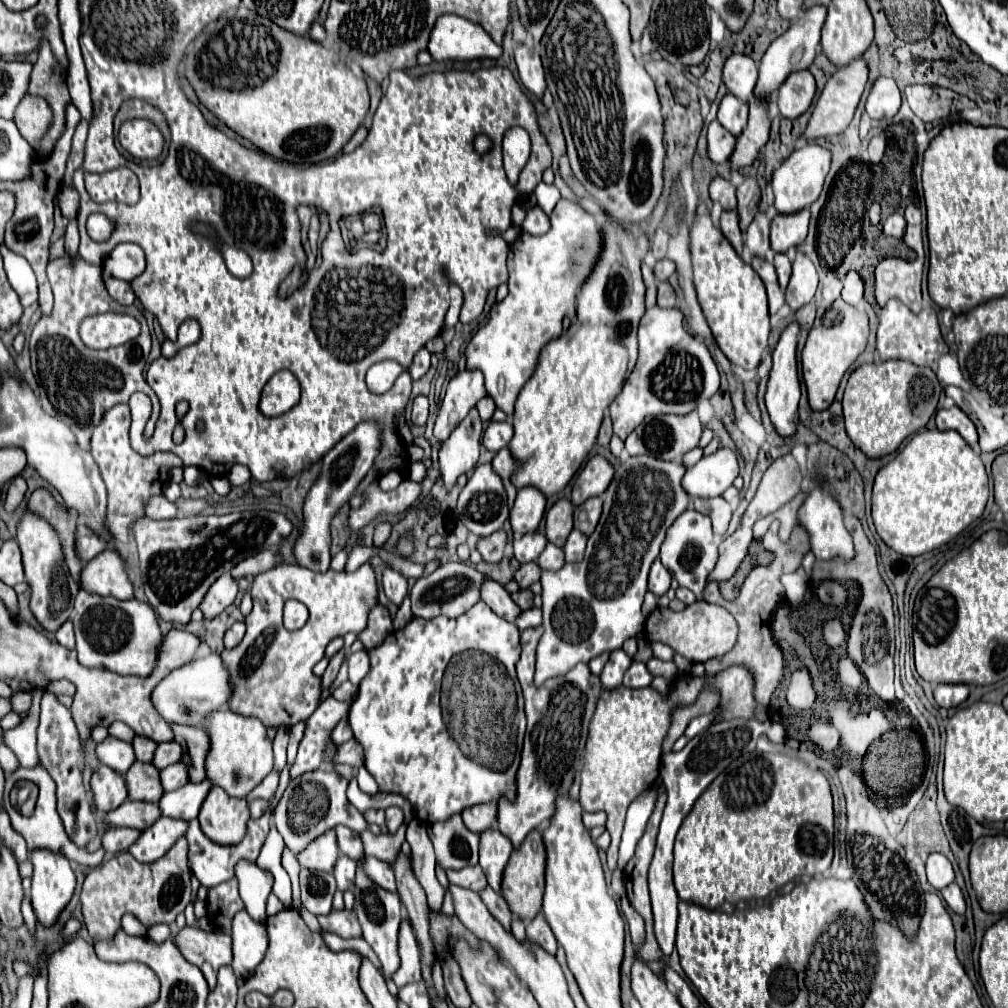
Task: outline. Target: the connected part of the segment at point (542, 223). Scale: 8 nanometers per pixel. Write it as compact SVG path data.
M535 205L526 211L521 228L523 231L528 231L530 235L542 235L550 229L549 216L538 205Z

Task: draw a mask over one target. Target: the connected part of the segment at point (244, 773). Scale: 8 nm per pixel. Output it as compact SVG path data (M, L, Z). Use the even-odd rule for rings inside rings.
M214 711L210 715L210 753L206 759L208 779L226 789L230 797L246 797L272 771L272 741L258 719L248 719L232 711Z

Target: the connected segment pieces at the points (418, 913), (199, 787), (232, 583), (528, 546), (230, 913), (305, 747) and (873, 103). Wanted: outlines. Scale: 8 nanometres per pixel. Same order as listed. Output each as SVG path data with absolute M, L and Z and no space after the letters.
M402 853L394 865L394 873L396 873L396 883L398 883L398 893L400 893L402 905L406 907L406 911L410 915L418 941L422 943L422 975L424 975L424 981L430 985L430 971L432 971L432 963L434 963L434 945L428 937L426 895L410 869L410 861Z
M206 779L202 783L188 783L176 791L164 793L162 799L158 801L158 807L162 815L166 817L176 817L176 819L196 819L200 813L200 807L208 795L208 791L214 785L208 783Z
M224 573L222 577L216 579L216 583L208 589L200 609L204 611L204 619L212 619L218 613L222 613L228 605L234 603L238 595L238 581L232 579L230 573Z
M534 531L534 533L526 533L522 537L516 537L514 539L514 557L520 561L520 563L530 563L530 561L536 561L540 557L540 553L544 551L548 539Z
M230 879L226 883L220 883L208 891L206 899L208 919L224 933L230 933L232 917L244 909L244 903L240 903L238 895L238 883L236 879Z
M328 697L308 717L304 739L300 741L298 757L296 757L296 763L290 771L290 777L300 777L302 773L314 771L322 765L324 749L330 743L330 731L348 713L348 709L350 709L348 703L340 703L334 697Z
M878 77L870 89L866 113L872 119L888 119L894 117L898 109L900 109L900 89L896 87L894 79Z

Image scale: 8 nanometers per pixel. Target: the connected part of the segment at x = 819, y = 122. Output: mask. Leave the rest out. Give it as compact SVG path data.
M856 59L852 61L850 65L838 69L824 85L816 105L814 105L814 111L810 115L810 121L802 133L802 139L804 141L814 141L814 139L820 139L820 137L830 137L830 135L838 135L842 133L850 121L852 121L852 115L856 111L856 105L860 101L860 95L864 91L864 85L868 81L868 67L866 67L866 61L864 59Z

